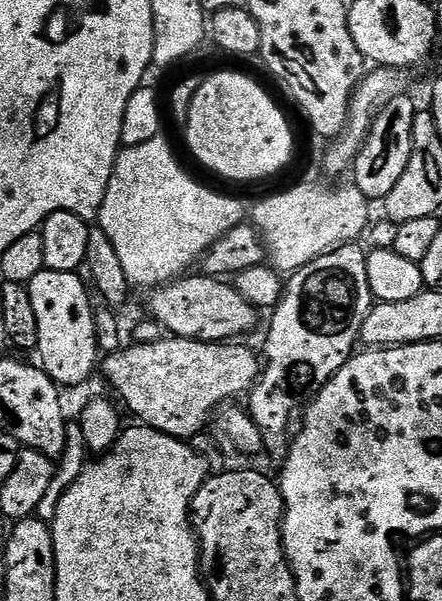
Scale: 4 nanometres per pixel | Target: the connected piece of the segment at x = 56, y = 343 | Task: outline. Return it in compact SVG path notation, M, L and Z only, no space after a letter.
M44 270L36 273L28 285L36 313L36 326L40 329L36 355L42 358L42 370L62 389L88 382L90 374L100 363L94 303L80 276L73 271Z

